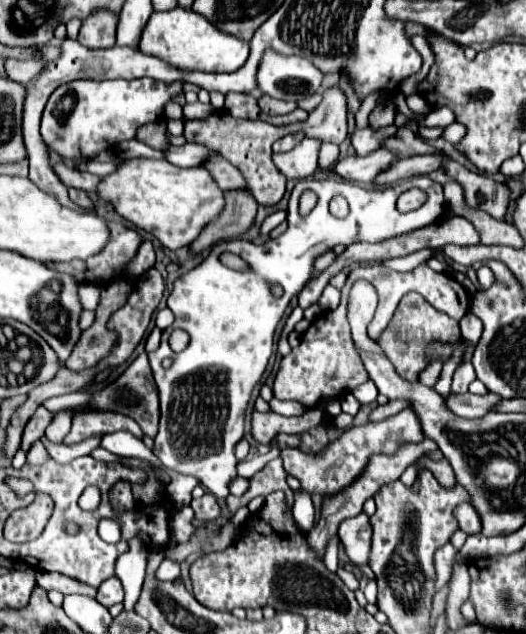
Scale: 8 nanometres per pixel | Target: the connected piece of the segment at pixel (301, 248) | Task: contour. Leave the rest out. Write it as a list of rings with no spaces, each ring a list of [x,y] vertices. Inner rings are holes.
[[[415,176],[383,190],[365,190],[343,178],[305,178],[297,182],[289,198],[289,228],[279,238],[267,240],[265,244],[253,244],[243,238],[215,244],[207,260],[175,280],[173,292],[167,298],[167,306],[173,310],[175,322],[163,330],[161,346],[147,354],[161,402],[159,432],[153,440],[153,452],[161,464],[167,470],[195,476],[217,500],[225,500],[229,496],[229,484],[237,478],[235,444],[243,438],[247,402],[253,386],[265,372],[273,352],[273,334],[289,300],[313,278],[313,260],[335,244],[381,242],[433,224],[441,220],[443,214],[443,188],[427,176]],[[409,188],[423,190],[427,200],[411,214],[401,214],[395,202],[399,194]],[[305,190],[317,194],[317,204],[307,216],[301,216],[299,199]],[[333,196],[347,198],[351,206],[347,218],[335,218],[329,212]],[[225,250],[239,254],[247,262],[249,270],[237,272],[223,266],[219,262],[219,254]],[[271,286],[281,286],[283,294],[275,296]],[[175,328],[181,328],[191,336],[189,346],[179,354],[171,352],[167,344],[169,334]],[[165,358],[173,360],[167,370],[161,366]]]

